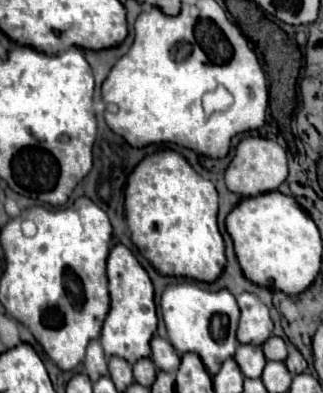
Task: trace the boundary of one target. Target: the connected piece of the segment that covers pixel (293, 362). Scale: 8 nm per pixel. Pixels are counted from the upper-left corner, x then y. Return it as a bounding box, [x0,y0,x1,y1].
[285,349,307,375]

